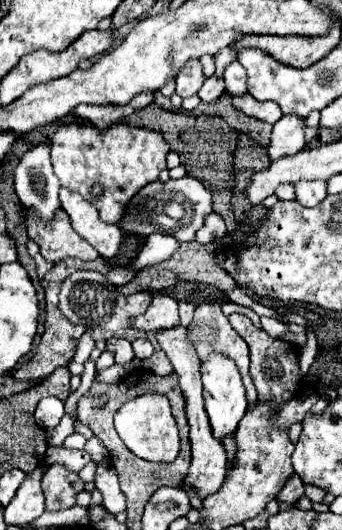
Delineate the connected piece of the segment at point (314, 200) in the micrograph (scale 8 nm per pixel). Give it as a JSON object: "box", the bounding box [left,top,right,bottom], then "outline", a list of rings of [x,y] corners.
{"box":[294,181,326,207],"outline":[[[298,181],[294,183],[296,201],[304,207],[316,207],[326,197],[326,181]]]}

